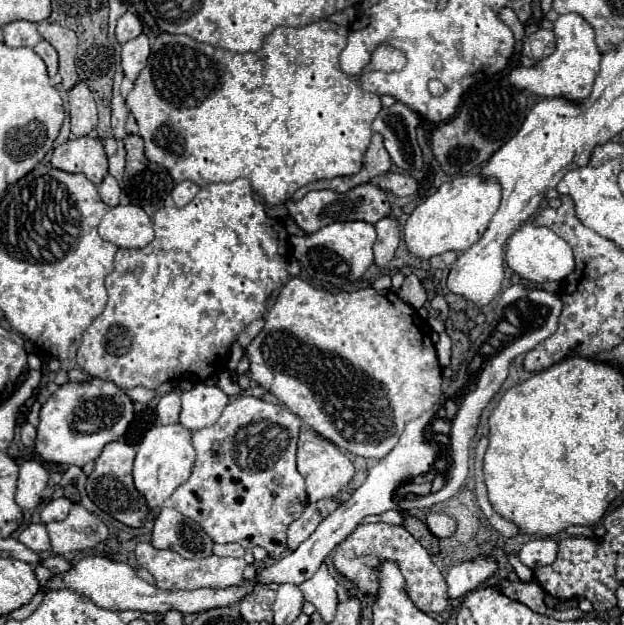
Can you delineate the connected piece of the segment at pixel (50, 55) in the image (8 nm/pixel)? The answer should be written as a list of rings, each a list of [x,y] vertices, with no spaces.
[[[39,41],[33,51],[45,61],[45,65],[49,69],[49,77],[55,77],[57,75],[57,51],[47,41]]]

